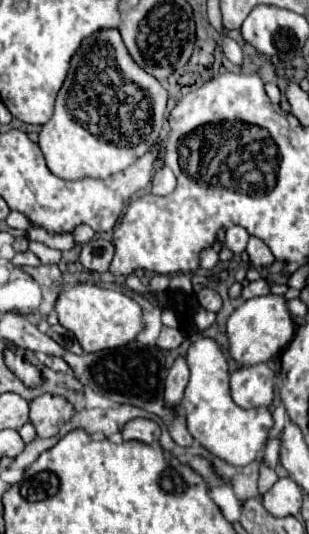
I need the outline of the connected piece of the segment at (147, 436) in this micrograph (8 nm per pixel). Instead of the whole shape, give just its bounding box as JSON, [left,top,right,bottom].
[122,419,160,443]

